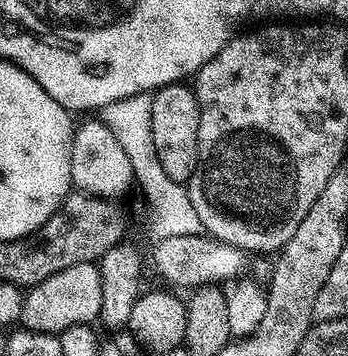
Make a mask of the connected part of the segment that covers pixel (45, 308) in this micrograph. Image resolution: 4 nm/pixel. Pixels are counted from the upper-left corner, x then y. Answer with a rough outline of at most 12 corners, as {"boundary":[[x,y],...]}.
{"boundary":[[97,262],[74,263],[24,293],[19,324],[58,335],[102,307]]}

